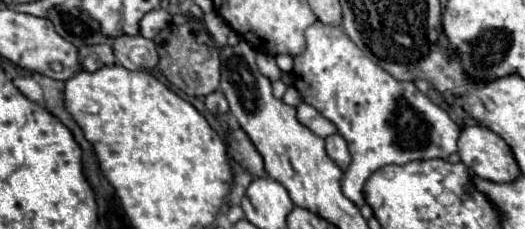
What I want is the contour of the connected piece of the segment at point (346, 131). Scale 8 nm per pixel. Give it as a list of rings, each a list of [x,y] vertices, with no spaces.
[[[314,23],[306,31],[306,51],[294,59],[294,87],[302,95],[302,101],[316,107],[322,117],[332,121],[338,129],[338,133],[346,139],[352,163],[344,171],[344,177],[340,181],[342,193],[358,207],[364,205],[364,183],[372,171],[386,167],[386,165],[406,165],[410,161],[418,159],[448,159],[458,151],[456,143],[460,137],[460,127],[450,119],[450,115],[434,105],[424,93],[420,93],[412,81],[396,81],[392,75],[388,75],[382,67],[372,63],[350,39],[340,27],[328,27],[324,23]]]

